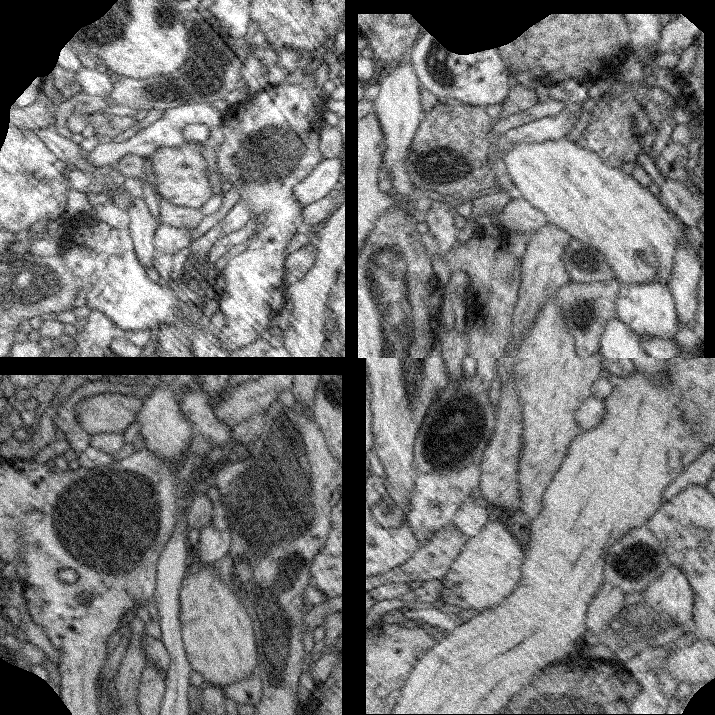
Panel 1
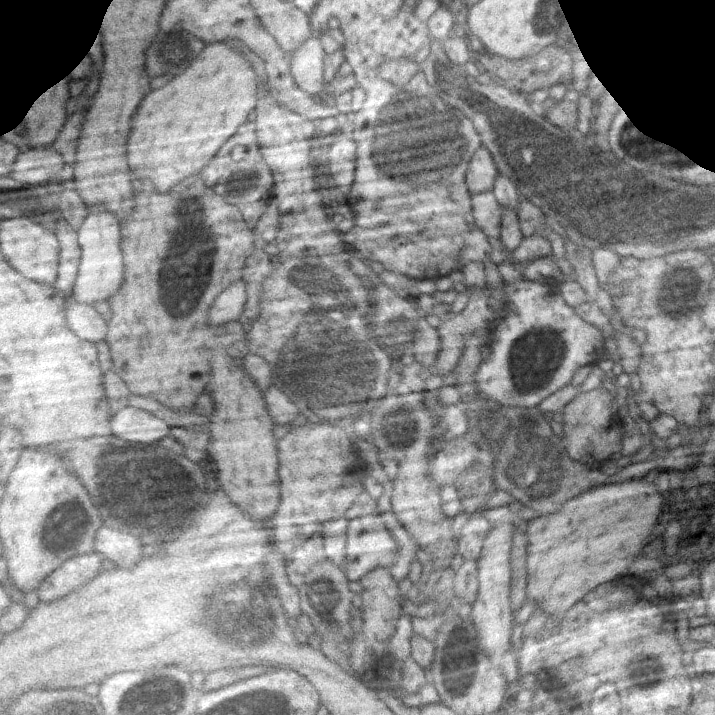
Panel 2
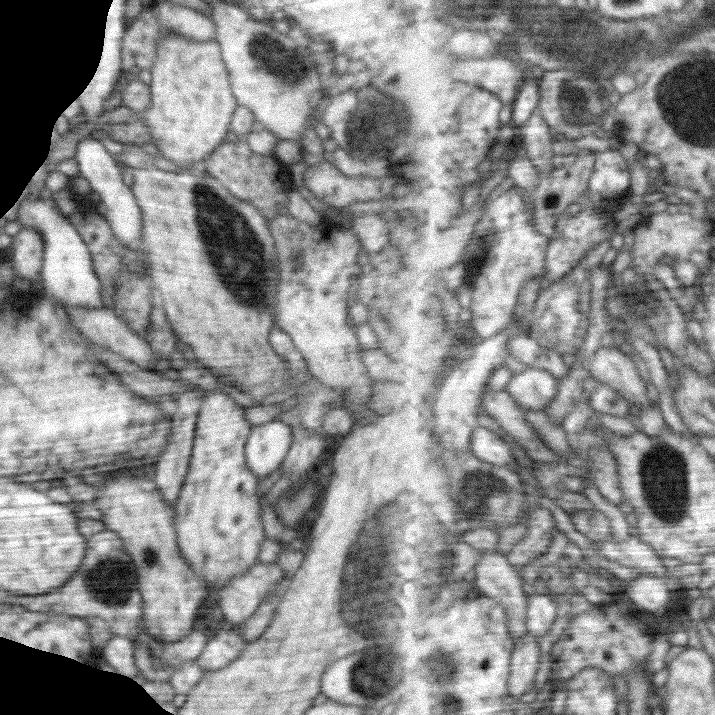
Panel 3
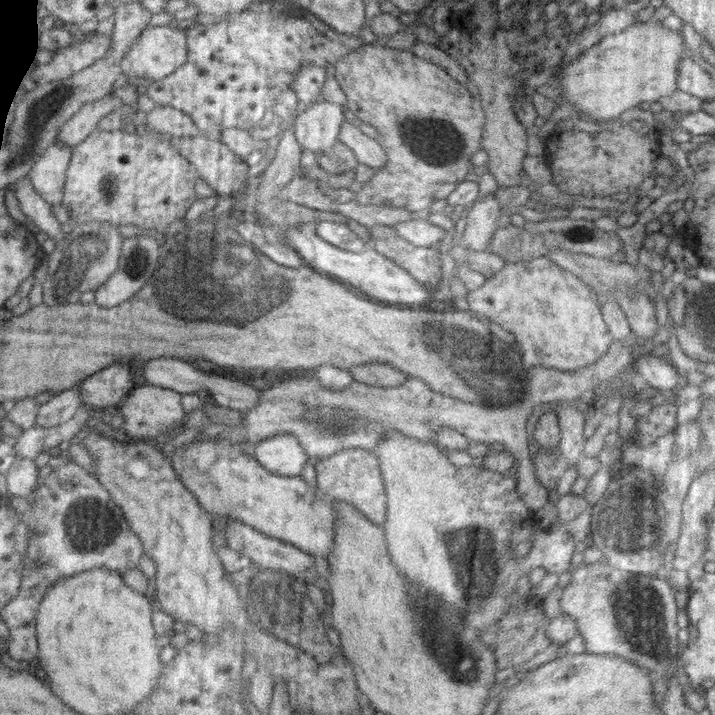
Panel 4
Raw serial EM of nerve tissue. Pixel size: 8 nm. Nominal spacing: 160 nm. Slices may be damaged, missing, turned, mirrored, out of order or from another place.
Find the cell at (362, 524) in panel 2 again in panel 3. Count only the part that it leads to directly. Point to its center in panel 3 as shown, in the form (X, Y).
(490, 448)

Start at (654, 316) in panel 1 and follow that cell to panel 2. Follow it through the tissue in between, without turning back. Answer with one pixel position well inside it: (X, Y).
(33, 251)

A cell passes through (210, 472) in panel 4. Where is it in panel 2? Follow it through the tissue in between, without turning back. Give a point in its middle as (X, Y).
(42, 516)

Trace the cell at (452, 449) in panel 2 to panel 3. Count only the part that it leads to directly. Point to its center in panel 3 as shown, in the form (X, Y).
(531, 388)

